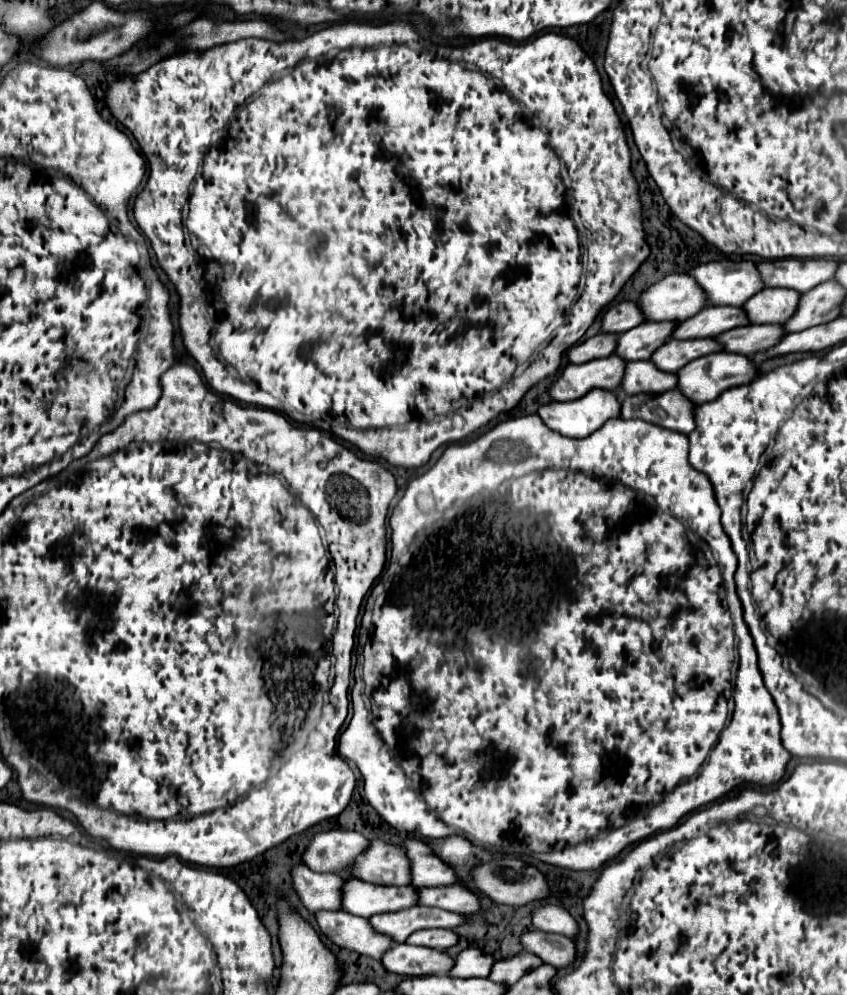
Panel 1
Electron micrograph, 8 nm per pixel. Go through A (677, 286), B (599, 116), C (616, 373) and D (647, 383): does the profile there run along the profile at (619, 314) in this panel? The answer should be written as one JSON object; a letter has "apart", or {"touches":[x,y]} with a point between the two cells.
{"A":{"touches":[641,309]},"B":{"touches":[606,307]},"C":"apart","D":"apart"}

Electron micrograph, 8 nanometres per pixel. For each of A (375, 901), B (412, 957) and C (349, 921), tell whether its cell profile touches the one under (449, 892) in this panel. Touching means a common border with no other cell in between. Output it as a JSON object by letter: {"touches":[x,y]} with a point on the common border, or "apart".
{"A":{"touches":[418,895]},"B":"apart","C":"apart"}

